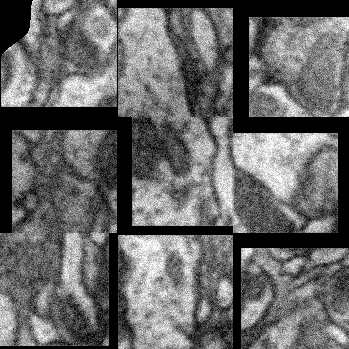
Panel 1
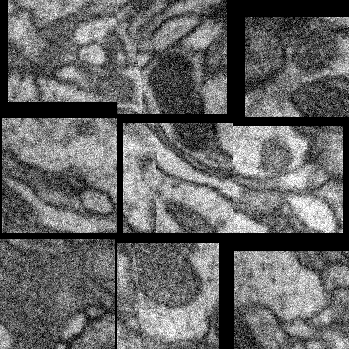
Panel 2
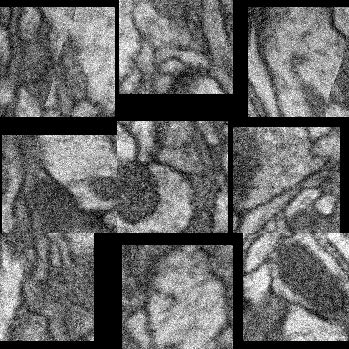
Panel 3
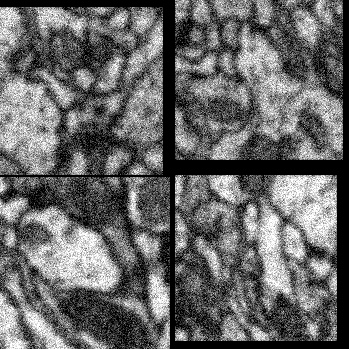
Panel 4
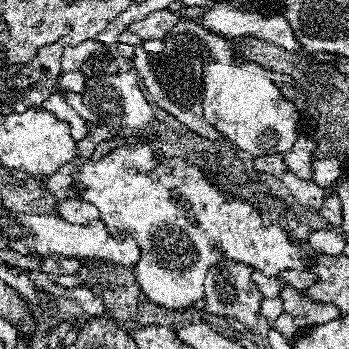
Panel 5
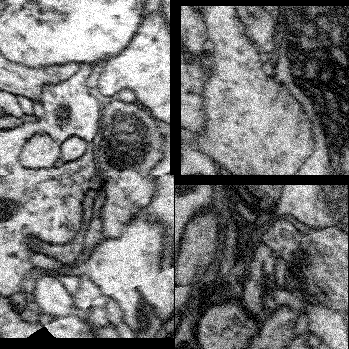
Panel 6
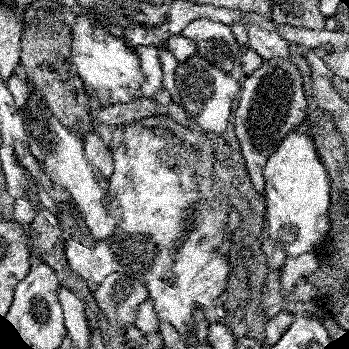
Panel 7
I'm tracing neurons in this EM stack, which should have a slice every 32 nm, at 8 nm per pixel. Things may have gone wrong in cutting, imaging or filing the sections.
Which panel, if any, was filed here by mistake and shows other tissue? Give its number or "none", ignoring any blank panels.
6

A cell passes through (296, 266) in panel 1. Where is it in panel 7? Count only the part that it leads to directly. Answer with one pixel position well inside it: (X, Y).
(249, 61)

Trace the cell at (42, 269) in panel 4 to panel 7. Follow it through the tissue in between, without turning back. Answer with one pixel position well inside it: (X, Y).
(294, 188)

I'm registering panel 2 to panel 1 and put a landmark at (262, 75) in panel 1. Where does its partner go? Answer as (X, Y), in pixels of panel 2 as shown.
(311, 165)

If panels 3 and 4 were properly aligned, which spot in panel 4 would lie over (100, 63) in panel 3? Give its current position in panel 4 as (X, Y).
(266, 62)

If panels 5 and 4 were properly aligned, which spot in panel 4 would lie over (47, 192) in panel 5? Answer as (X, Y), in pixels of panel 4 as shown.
(316, 278)

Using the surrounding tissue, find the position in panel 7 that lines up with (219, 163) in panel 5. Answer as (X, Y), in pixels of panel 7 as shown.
(247, 212)

